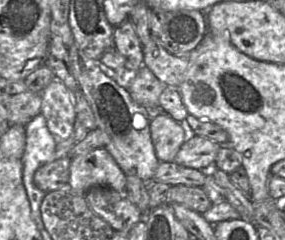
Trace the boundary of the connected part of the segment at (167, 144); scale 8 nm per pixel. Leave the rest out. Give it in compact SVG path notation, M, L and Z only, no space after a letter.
M154 112L150 122L150 135L160 162L174 162L188 134L186 122L177 122L164 112Z

